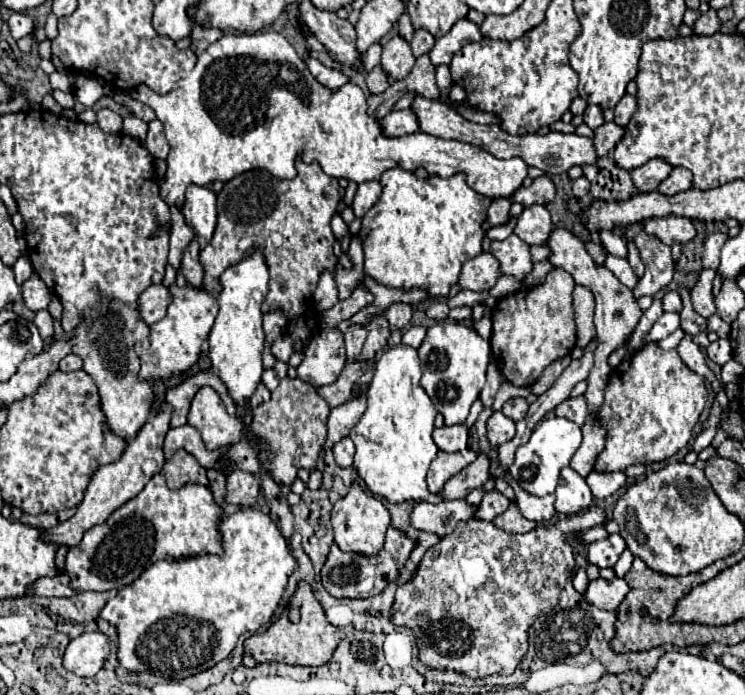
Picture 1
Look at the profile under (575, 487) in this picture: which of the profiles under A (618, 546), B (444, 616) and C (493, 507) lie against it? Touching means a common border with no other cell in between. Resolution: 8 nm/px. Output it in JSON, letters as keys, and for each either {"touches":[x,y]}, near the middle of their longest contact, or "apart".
{"A":"apart","B":{"touches":[575,514]},"C":"apart"}

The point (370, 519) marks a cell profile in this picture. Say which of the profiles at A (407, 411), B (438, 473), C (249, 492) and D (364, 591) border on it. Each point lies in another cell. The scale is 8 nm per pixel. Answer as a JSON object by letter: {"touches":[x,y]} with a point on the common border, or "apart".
{"A":{"touches":[366,488]},"B":"apart","C":"apart","D":{"touches":[362,554]}}

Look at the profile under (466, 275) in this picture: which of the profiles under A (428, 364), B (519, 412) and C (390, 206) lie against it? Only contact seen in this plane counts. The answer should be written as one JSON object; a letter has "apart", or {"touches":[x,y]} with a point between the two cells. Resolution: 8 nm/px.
{"A":"apart","B":"apart","C":{"touches":[466,262]}}

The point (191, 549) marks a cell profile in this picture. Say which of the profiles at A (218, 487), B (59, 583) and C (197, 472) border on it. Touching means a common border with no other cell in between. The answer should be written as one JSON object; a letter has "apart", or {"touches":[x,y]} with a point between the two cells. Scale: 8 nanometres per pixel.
{"A":{"touches":[212,494]},"B":{"touches":[68,581]},"C":{"touches":[182,486]}}

